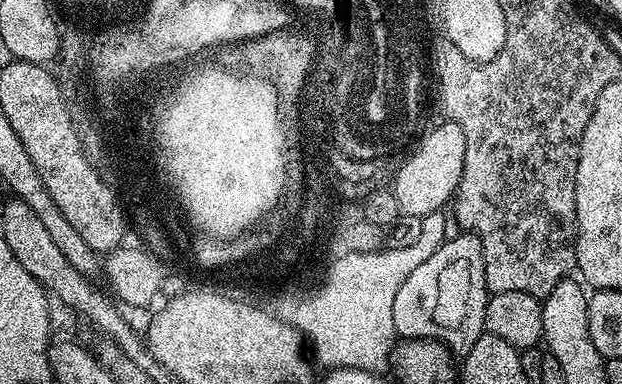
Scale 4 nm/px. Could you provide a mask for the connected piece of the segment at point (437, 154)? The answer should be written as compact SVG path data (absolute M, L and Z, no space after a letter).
M451 121L443 122L433 126L433 135L425 140L424 148L421 148L420 154L416 155L408 167L394 172L394 190L403 214L423 217L447 208L447 203L449 206L453 202L455 193L460 188L466 161L466 133L462 133L462 125Z

